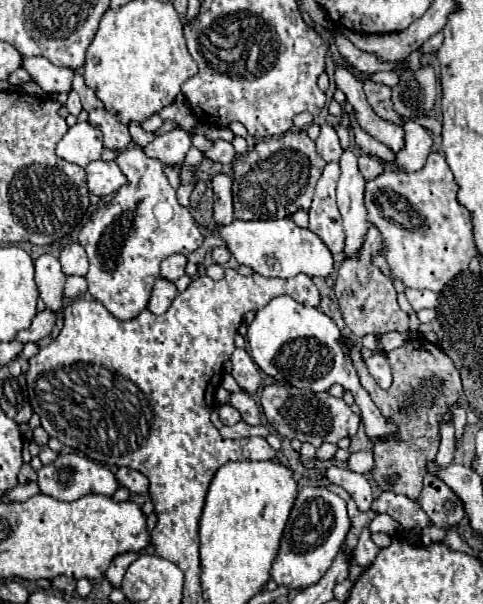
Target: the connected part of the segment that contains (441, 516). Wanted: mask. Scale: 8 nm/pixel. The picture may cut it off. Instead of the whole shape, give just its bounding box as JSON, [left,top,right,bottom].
[419,472,465,528]

